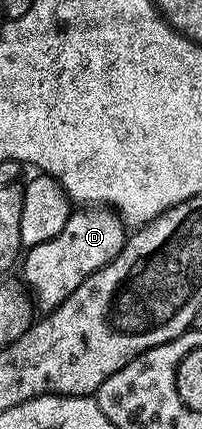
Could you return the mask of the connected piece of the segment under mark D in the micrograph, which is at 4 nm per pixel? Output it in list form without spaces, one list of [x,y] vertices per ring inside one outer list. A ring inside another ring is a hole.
[[[77,208],[70,213],[59,236],[28,247],[24,255],[25,278],[37,292],[42,311],[56,308],[75,292],[75,288],[79,288],[79,284],[83,284],[83,280],[87,280],[87,276],[107,265],[125,247],[126,237],[127,226],[120,213],[109,208]]]

